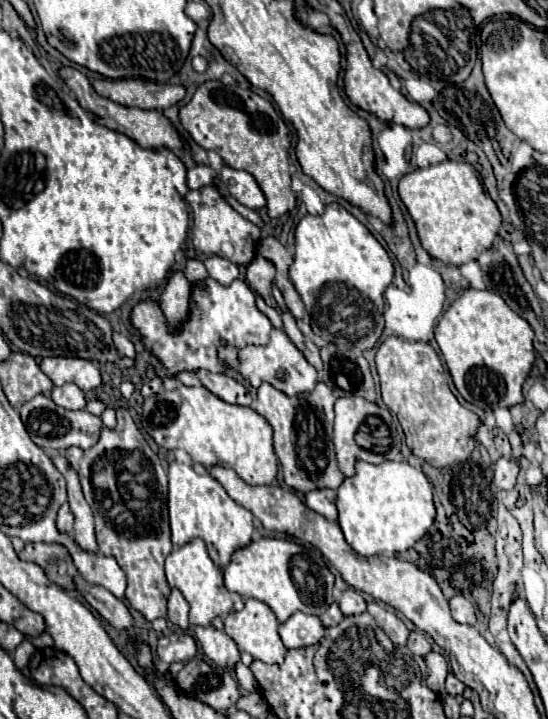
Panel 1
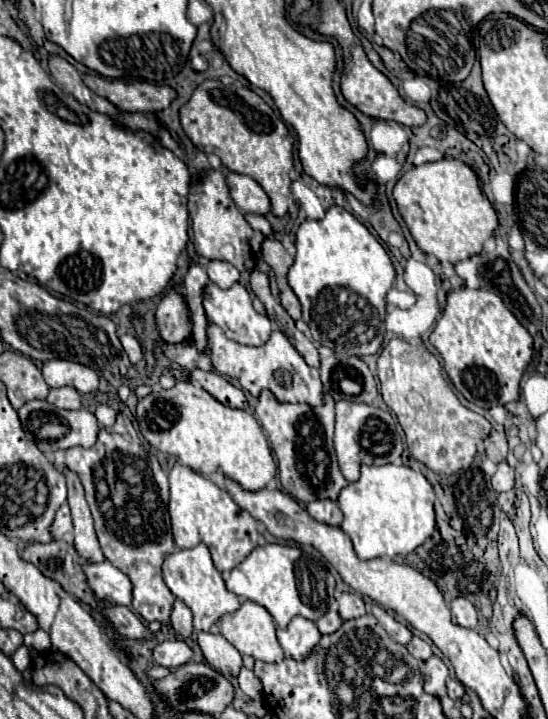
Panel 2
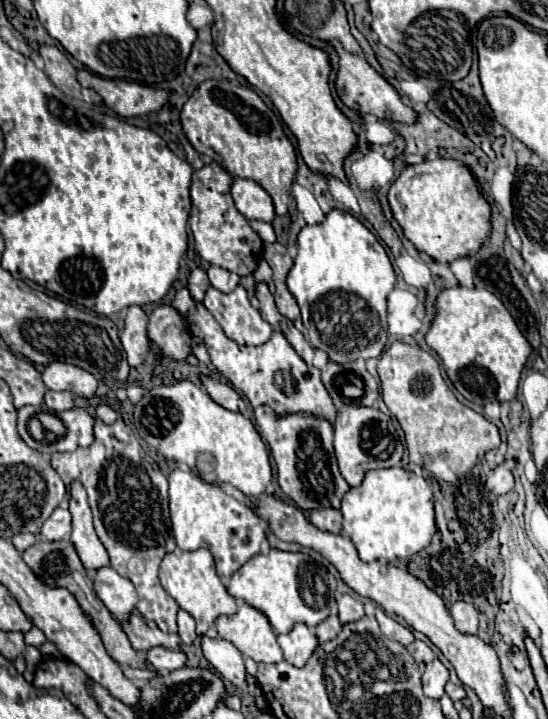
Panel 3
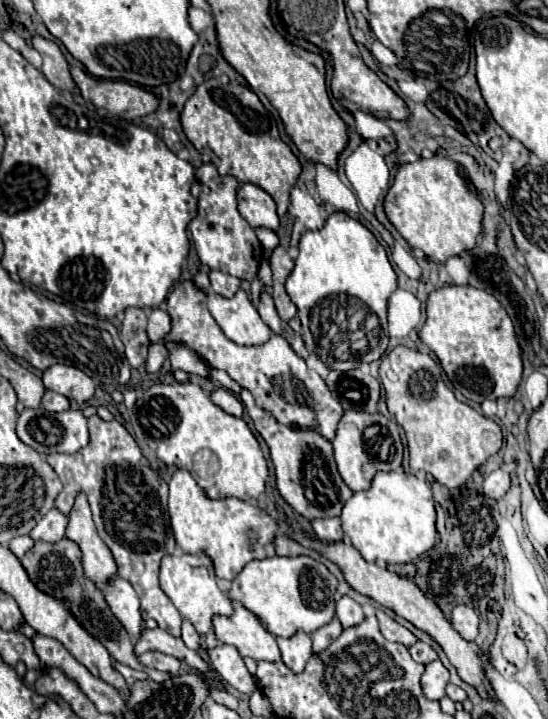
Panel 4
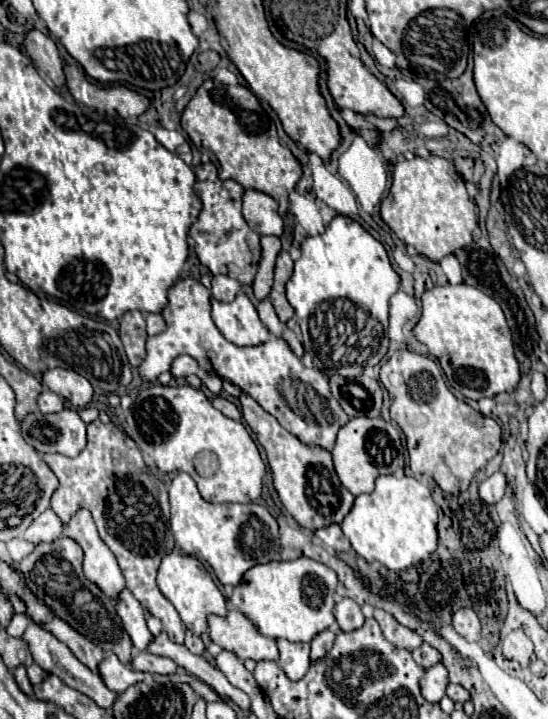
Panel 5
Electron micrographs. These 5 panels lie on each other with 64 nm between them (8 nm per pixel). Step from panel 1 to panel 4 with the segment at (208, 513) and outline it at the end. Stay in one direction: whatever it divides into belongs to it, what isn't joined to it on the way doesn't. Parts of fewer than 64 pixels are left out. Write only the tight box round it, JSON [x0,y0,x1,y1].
[168,470,278,580]

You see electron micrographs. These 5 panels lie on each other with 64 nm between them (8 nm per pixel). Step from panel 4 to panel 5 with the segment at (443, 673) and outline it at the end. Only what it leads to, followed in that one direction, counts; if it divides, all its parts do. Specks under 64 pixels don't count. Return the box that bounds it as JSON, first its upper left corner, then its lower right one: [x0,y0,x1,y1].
[420,664,448,702]

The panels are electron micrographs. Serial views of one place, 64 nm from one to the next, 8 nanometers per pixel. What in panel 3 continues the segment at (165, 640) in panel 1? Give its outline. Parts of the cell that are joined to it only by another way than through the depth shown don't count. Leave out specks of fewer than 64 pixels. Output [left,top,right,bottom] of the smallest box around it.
[148,646,186,672]

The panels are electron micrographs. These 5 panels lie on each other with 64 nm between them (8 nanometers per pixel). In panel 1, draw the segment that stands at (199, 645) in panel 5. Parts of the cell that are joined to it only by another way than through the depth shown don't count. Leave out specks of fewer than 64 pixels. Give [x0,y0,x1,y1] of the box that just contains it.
[168,588,188,630]

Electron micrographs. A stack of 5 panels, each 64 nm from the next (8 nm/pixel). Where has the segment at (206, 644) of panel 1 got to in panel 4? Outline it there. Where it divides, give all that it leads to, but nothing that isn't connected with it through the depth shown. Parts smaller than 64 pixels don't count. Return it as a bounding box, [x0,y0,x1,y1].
[208,644,256,694]

